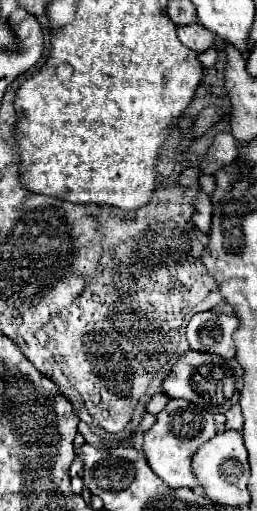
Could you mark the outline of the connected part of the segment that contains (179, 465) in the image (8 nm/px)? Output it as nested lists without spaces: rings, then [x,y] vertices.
[[[169,400],[169,404],[155,416],[155,424],[143,436],[143,454],[151,470],[171,488],[197,488],[191,474],[191,458],[197,448],[215,436],[213,416],[187,400]]]

